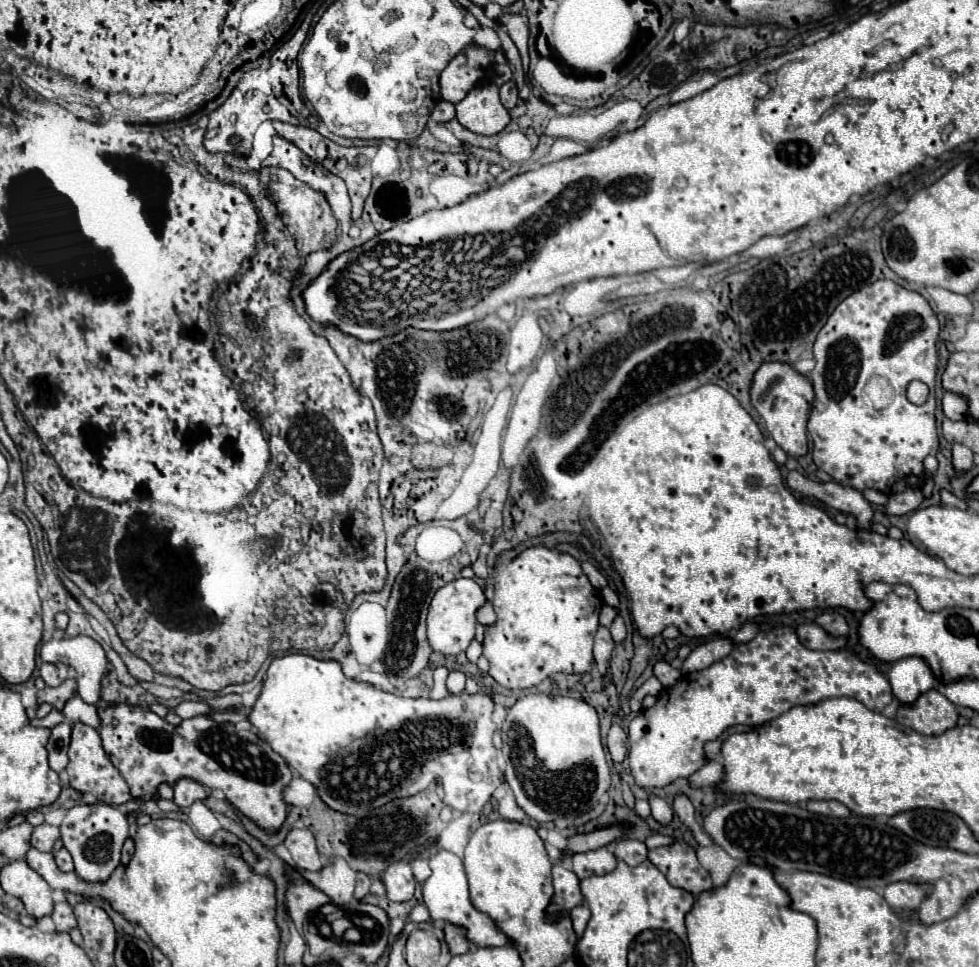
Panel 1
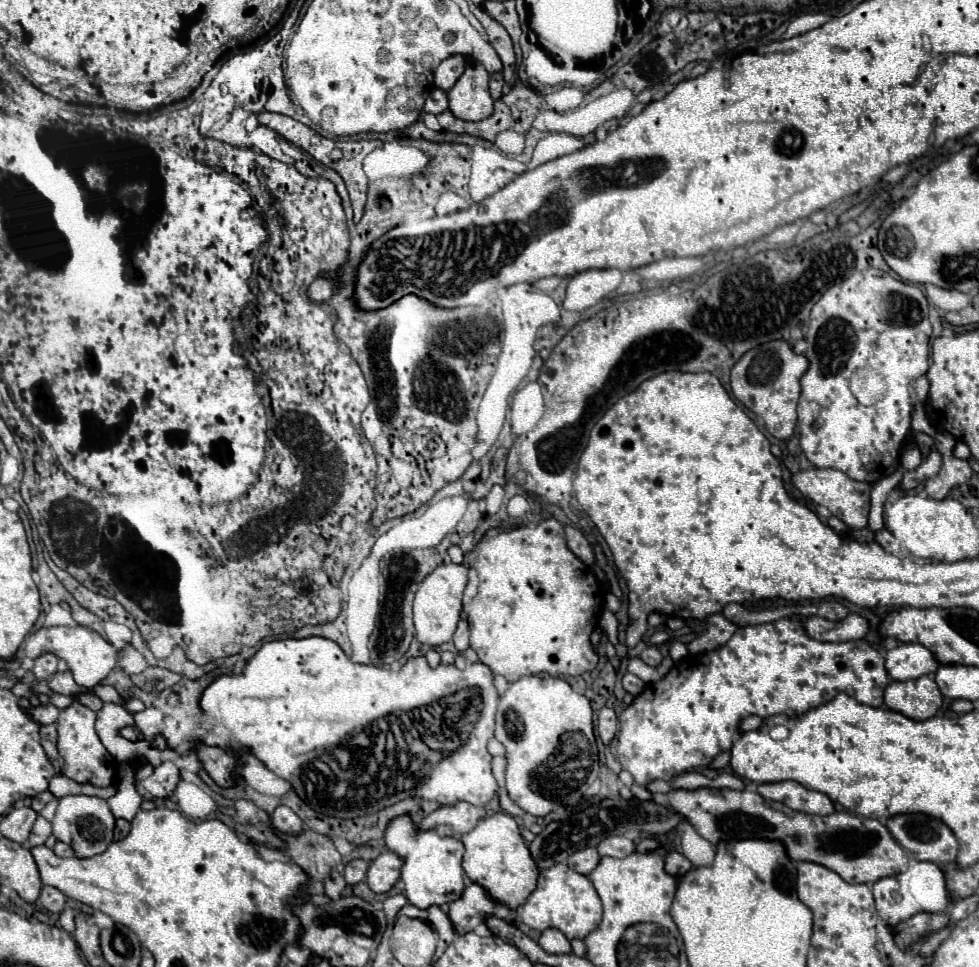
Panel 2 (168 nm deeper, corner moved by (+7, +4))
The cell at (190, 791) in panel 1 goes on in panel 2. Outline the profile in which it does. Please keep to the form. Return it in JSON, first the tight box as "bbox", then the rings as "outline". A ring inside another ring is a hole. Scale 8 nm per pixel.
{"bbox":[138,762,180,798],"outline":[[[162,762],[160,766],[154,768],[154,772],[148,778],[138,780],[138,788],[150,792],[154,798],[166,798],[174,792],[178,780],[180,780],[178,766],[174,762]]]}

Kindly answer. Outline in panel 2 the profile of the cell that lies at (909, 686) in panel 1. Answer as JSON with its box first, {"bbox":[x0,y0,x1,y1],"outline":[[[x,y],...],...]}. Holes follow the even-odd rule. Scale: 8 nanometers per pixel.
{"bbox":[886,644,938,680],"outline":[[[900,644],[886,654],[886,670],[892,680],[916,680],[938,668],[934,654],[922,644]]]}

